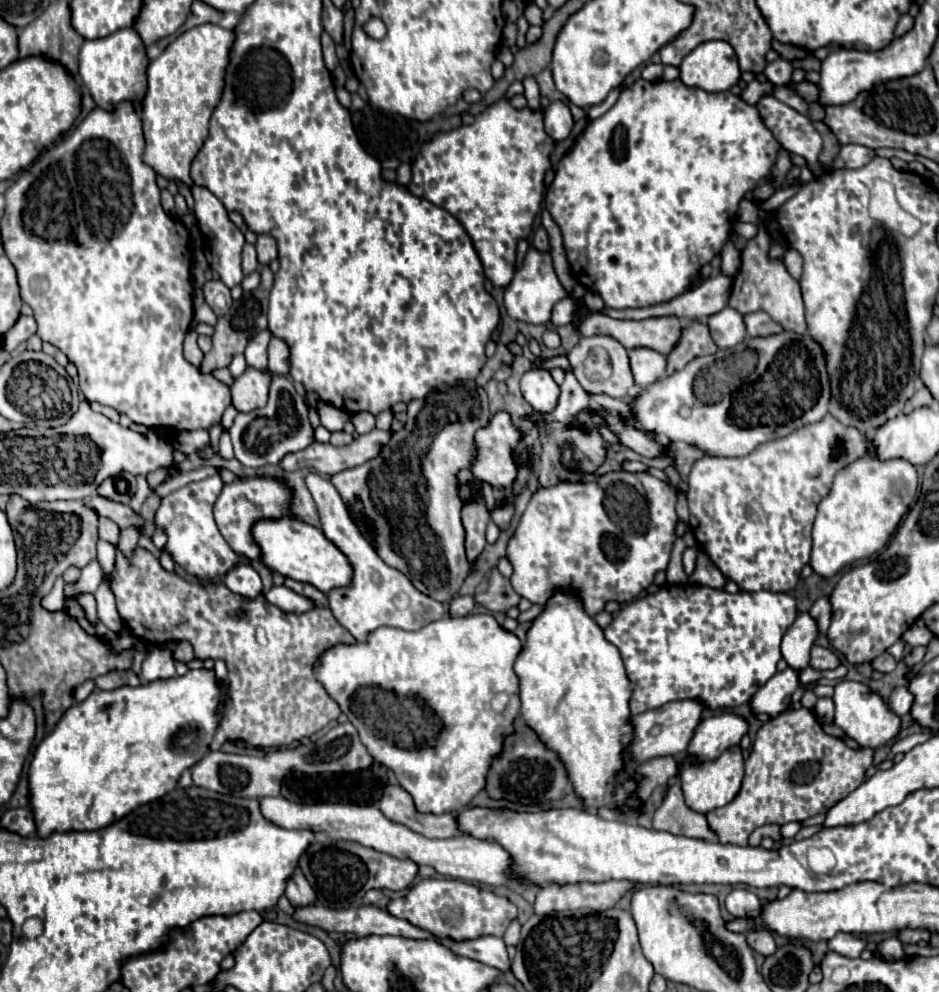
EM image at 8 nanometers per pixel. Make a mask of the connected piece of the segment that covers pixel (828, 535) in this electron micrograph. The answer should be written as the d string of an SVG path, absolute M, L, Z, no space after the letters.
M866 455L866 459L858 459L850 467L838 471L830 493L818 505L818 515L812 527L814 545L810 567L814 573L820 577L832 577L842 571L842 567L882 549L914 501L916 491L916 467L904 459L880 461Z

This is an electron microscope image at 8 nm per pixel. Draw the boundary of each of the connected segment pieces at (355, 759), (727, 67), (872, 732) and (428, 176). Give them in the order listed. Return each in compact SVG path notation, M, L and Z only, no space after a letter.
M350 721L340 723L332 727L324 737L320 737L316 743L308 745L296 745L296 747L284 747L276 751L268 751L262 757L252 755L230 755L222 751L210 751L204 759L200 759L192 767L192 779L194 785L206 787L210 791L218 791L224 795L236 795L236 797L278 797L282 779L290 773L300 775L318 775L318 773L354 773L360 769L368 769L372 765L372 757L358 739L358 731Z
M706 41L698 45L680 63L680 79L688 87L700 87L708 93L730 89L740 81L734 49L726 41Z
M840 681L834 687L834 695L832 701L836 705L836 715L834 715L834 723L850 737L854 739L860 747L880 747L886 745L888 741L892 741L898 731L900 731L900 717L896 713L890 711L890 707L886 705L886 701L874 693L868 685L858 683L858 681Z
M500 99L498 103L478 113L472 125L462 125L454 131L438 133L432 141L428 141L420 157L412 165L412 181L408 189L414 195L424 197L426 189L432 183L432 203L446 209L462 223L484 265L484 275L492 281L492 285L506 287L514 277L516 243L530 237L534 217L540 211L544 195L544 175L552 167L552 151L554 141L544 131L542 111L530 111L528 107L518 111L508 101Z

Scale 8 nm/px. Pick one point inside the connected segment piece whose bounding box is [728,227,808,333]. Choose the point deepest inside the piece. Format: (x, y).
(762, 285)

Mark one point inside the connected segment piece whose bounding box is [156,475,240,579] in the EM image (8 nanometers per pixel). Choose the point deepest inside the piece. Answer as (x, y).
(194, 541)

